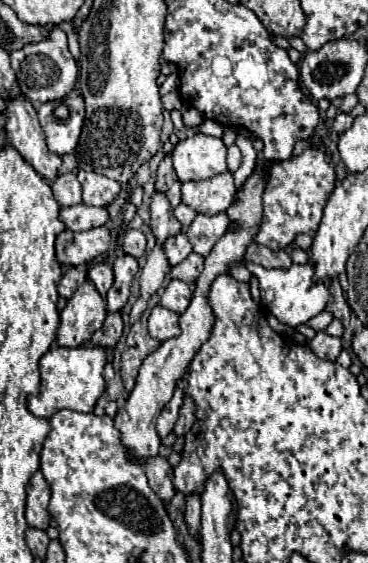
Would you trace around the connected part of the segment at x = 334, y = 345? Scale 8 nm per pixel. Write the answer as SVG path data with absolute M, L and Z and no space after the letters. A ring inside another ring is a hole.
M317 331L317 335L309 341L311 351L315 351L315 355L319 355L321 359L327 361L335 361L339 357L341 351L341 338L331 337L325 331Z

